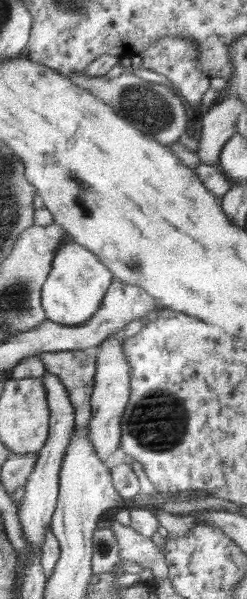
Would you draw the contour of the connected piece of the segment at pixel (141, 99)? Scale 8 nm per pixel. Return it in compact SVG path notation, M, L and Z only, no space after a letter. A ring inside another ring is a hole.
M131 58L123 59L122 63L125 67L125 73L117 78L107 76L93 78L81 72L71 74L70 78L92 95L98 96L105 104L113 107L115 112L126 120L130 120L131 123L135 124L135 127L154 137L159 143L170 146L175 141L179 141L189 127L189 111L185 107L183 97L170 87L139 79L133 73Z

